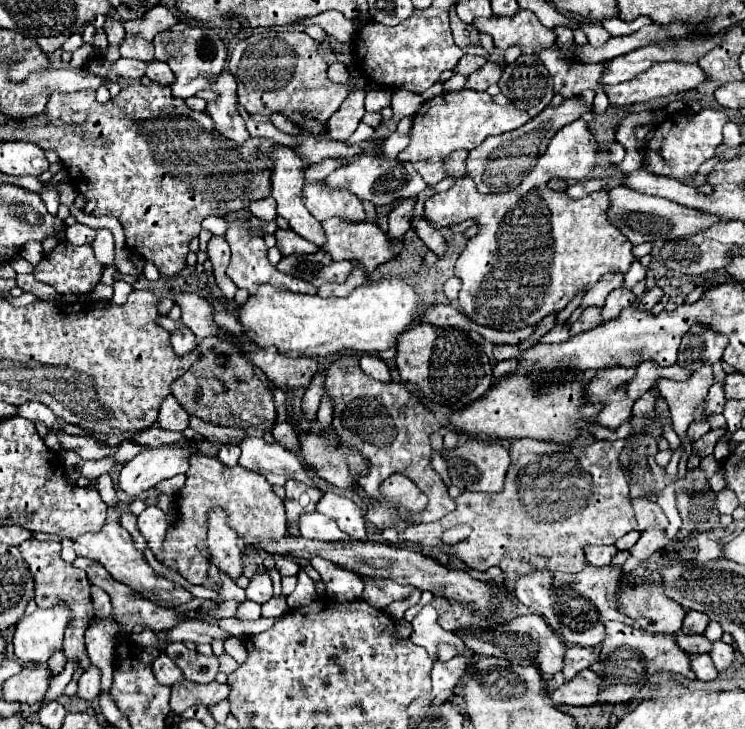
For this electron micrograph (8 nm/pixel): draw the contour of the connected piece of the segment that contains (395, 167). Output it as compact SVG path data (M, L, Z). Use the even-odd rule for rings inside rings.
M361 156L341 168L337 168L333 174L325 178L325 182L331 188L347 188L353 194L359 196L359 200L369 200L375 206L389 204L399 198L417 198L425 188L425 180L419 176L419 172L413 168L411 162L403 160L389 160L383 156Z

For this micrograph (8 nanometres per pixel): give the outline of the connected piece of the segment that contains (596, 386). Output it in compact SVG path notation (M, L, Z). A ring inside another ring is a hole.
M615 366L615 370L601 370L587 386L585 402L587 404L603 404L601 412L593 418L595 424L605 426L609 430L617 430L623 422L629 420L633 402L627 398L623 384L633 378L633 368Z

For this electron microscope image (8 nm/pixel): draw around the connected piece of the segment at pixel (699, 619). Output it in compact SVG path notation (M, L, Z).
M687 610L685 620L683 620L683 632L685 634L703 634L707 622L709 622L707 614L695 612L695 610Z

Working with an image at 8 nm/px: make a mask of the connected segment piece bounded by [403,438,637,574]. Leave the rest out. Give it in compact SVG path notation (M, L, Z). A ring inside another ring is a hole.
M517 438L517 440L509 440L509 456L511 456L511 466L507 470L507 476L505 476L505 488L497 494L477 494L477 492L461 492L455 502L457 502L457 508L453 512L449 512L447 516L443 516L441 520L437 522L431 522L431 524L409 524L403 532L405 540L407 542L413 542L413 544L419 544L419 546L429 546L429 548L441 548L445 552L449 552L451 556L463 560L469 568L473 570L479 570L479 572L485 572L489 570L491 566L499 566L503 572L517 572L517 574L527 574L529 570L559 570L559 572L581 572L587 564L585 556L583 556L583 546L585 544L615 544L621 536L625 536L627 532L635 530L637 524L635 524L634 511L631 504L629 504L629 483L626 478L623 468L619 463L619 454L625 446L625 439L615 440L615 442L593 442L591 446L579 450L579 448L571 448L567 444L557 444L557 442L541 442L541 440L531 440L531 438ZM457 524L467 524L473 528L473 532L469 534L469 538L465 538L463 542L457 542L457 544L445 544L441 538L443 538L443 532L457 526Z

